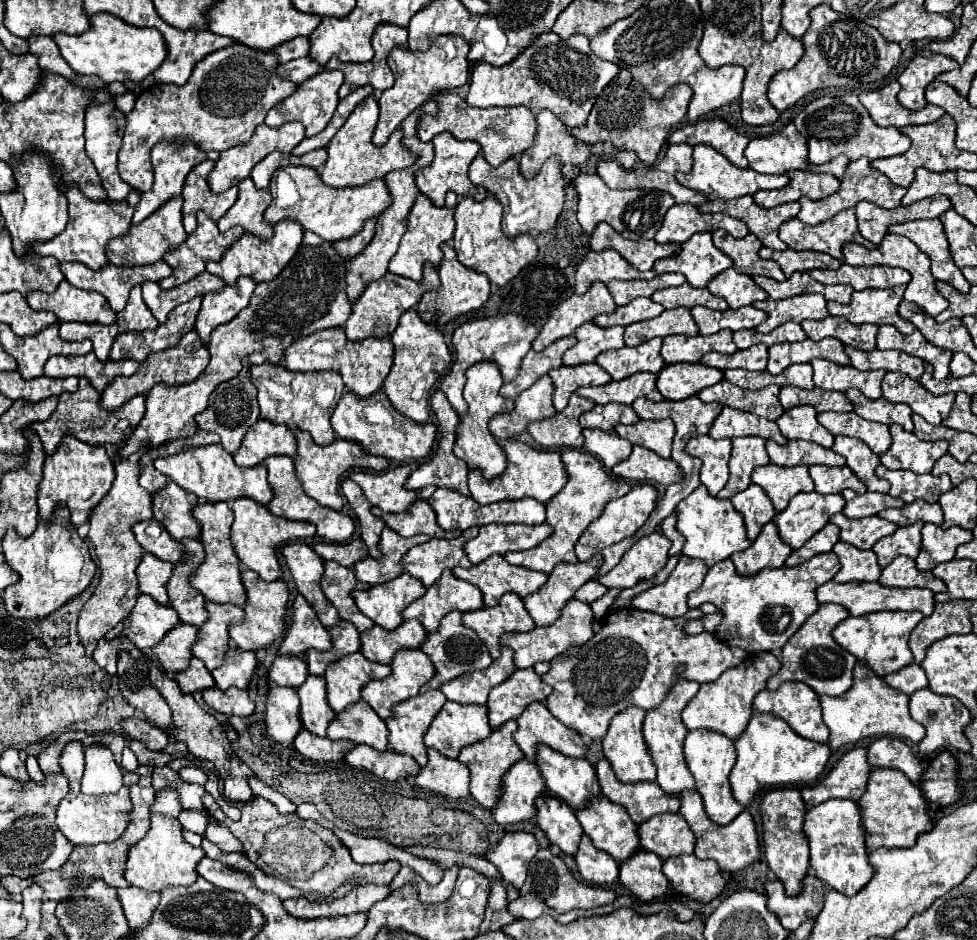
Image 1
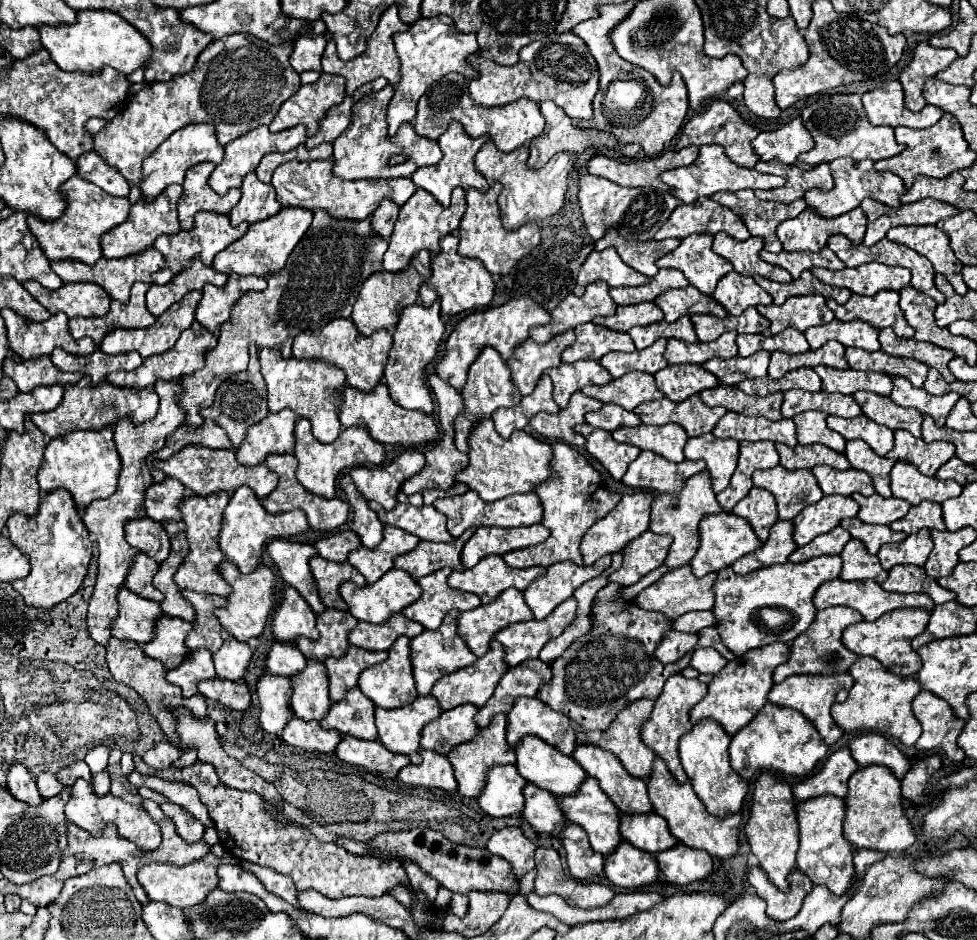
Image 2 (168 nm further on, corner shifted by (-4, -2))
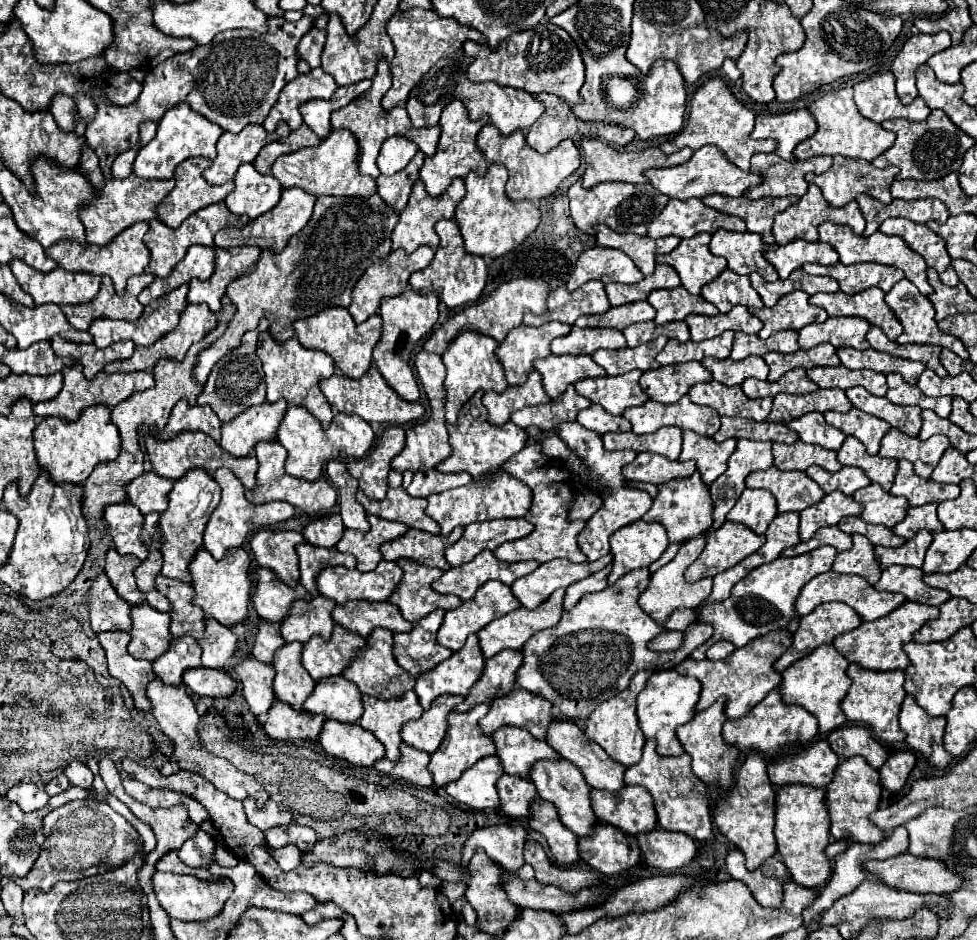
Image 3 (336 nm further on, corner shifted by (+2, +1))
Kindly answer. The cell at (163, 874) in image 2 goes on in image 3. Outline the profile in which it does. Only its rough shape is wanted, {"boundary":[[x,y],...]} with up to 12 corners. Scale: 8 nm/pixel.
{"boundary":[[155,871],[161,907],[181,921],[223,911],[231,881]]}

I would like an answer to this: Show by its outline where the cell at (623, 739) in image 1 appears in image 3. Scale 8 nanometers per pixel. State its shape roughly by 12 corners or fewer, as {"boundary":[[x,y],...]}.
{"boundary":[[649,671],[601,703],[585,723],[587,737],[631,767],[645,735],[635,697]]}

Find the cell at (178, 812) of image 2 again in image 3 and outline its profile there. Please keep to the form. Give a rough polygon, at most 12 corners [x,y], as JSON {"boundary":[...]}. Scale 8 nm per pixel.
{"boundary":[[205,831],[185,841],[179,859],[189,867],[215,863],[215,839]]}

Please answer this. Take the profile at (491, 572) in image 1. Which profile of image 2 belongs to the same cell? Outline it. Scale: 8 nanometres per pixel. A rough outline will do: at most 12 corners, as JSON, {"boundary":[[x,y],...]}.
{"boundary":[[487,556],[471,570],[453,570],[449,584],[483,604],[503,590],[525,590],[543,568],[511,568]]}

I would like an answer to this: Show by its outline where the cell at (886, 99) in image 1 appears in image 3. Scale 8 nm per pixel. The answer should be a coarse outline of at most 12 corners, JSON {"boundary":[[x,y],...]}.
{"boundary":[[891,71],[853,85],[867,119],[923,121],[931,109],[921,97],[903,105]]}

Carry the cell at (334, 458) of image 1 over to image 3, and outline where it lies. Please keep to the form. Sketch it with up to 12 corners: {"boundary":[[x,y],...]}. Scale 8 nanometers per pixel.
{"boundary":[[289,407],[277,441],[285,471],[315,481],[329,459],[371,449],[371,425],[337,413],[323,431],[305,407]]}

